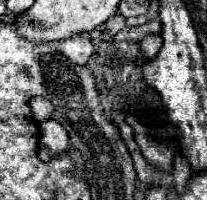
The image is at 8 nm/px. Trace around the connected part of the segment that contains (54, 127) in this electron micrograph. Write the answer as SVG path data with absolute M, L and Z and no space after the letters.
M46 119L40 123L40 143L50 151L52 159L62 153L68 153L70 149L66 129L54 119Z

